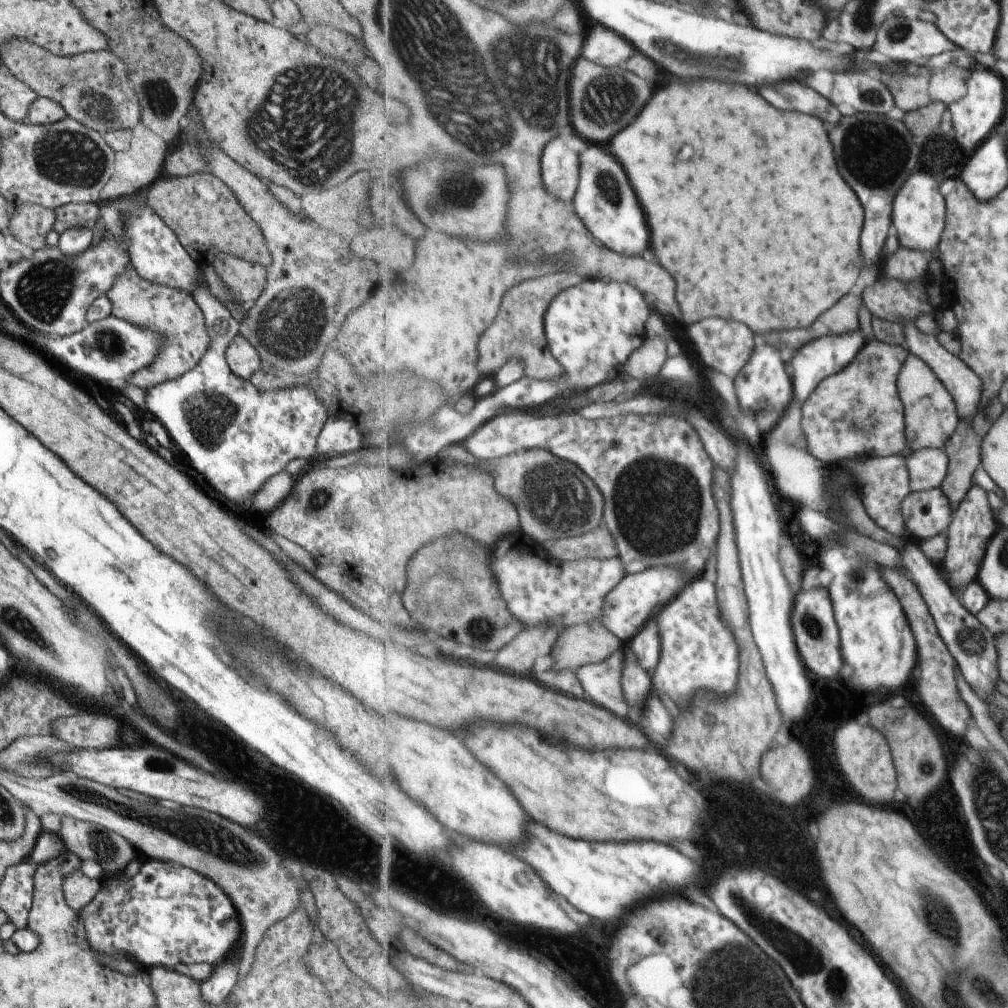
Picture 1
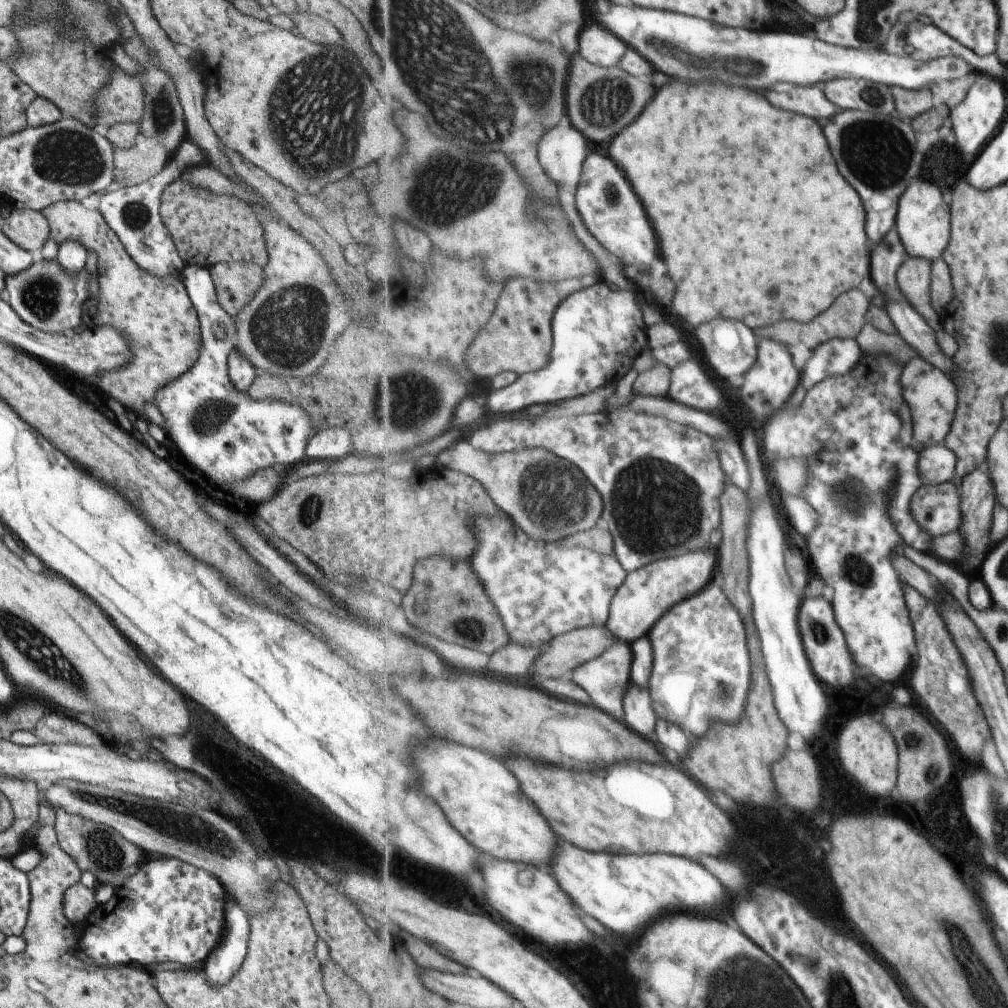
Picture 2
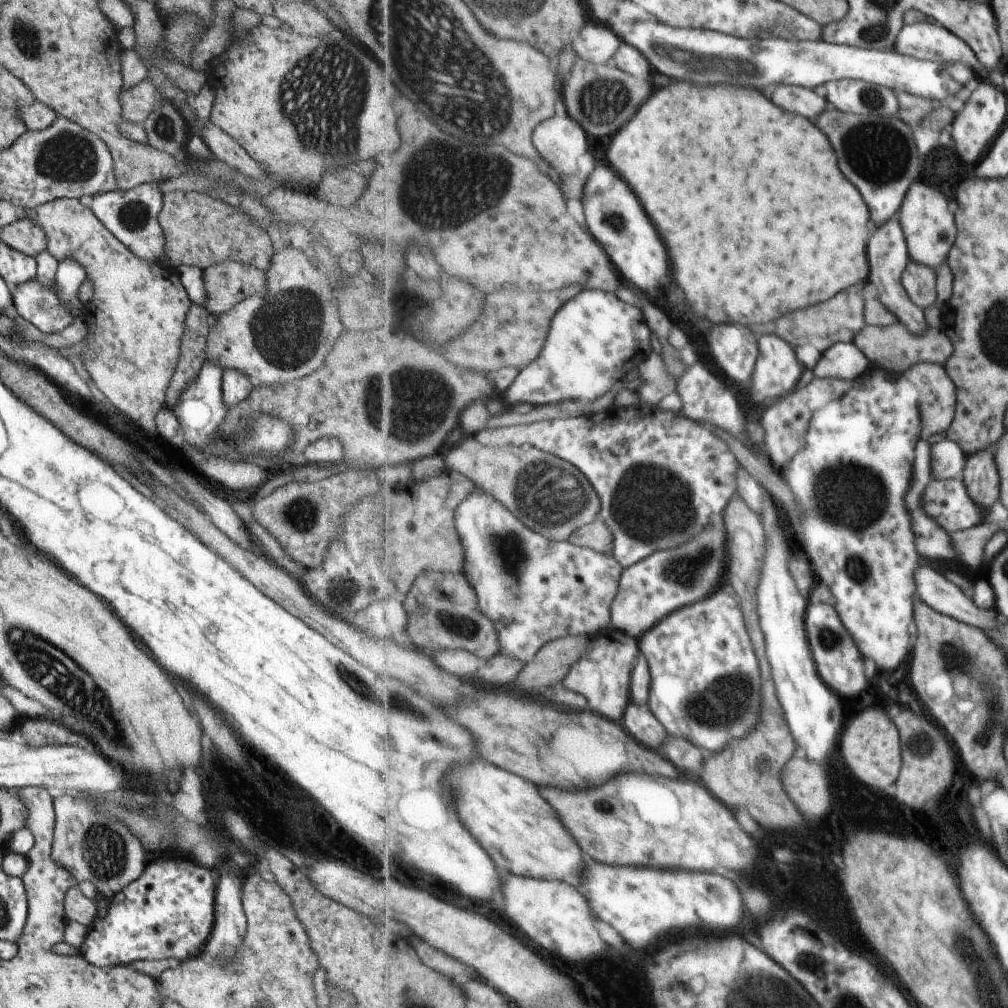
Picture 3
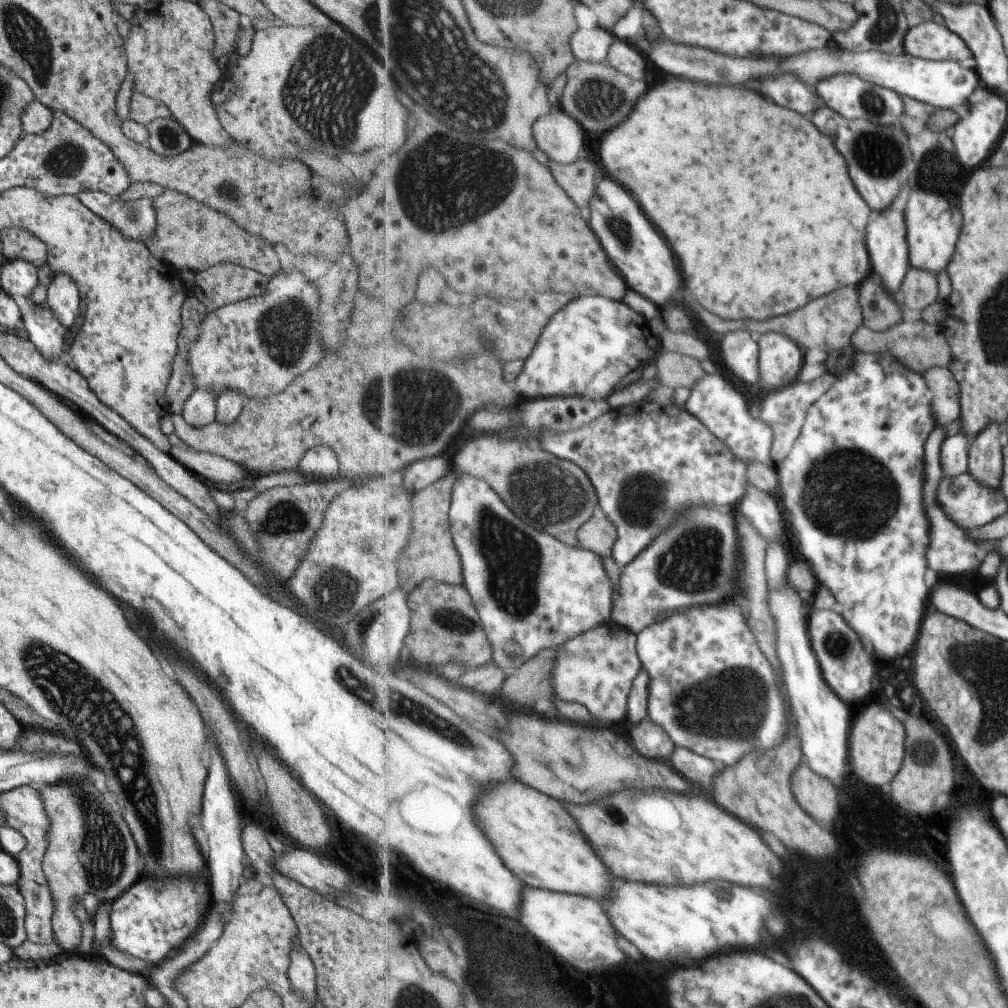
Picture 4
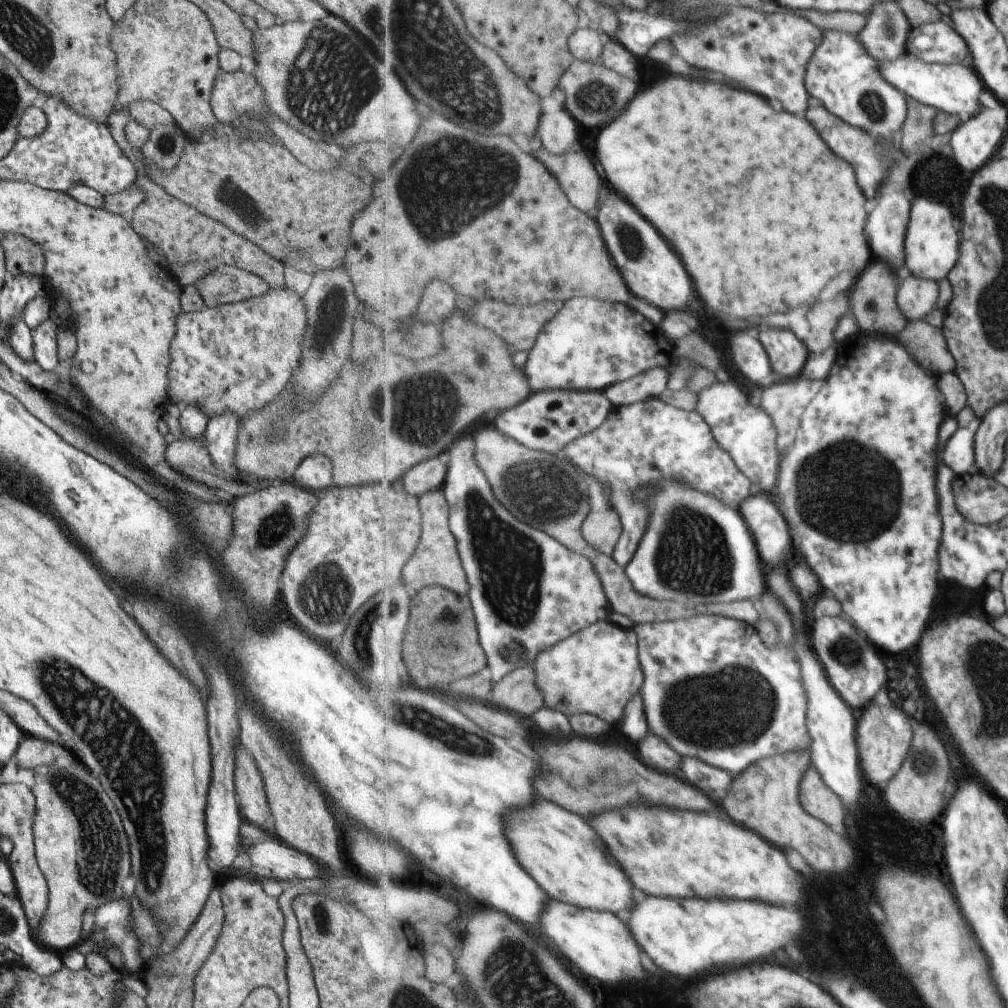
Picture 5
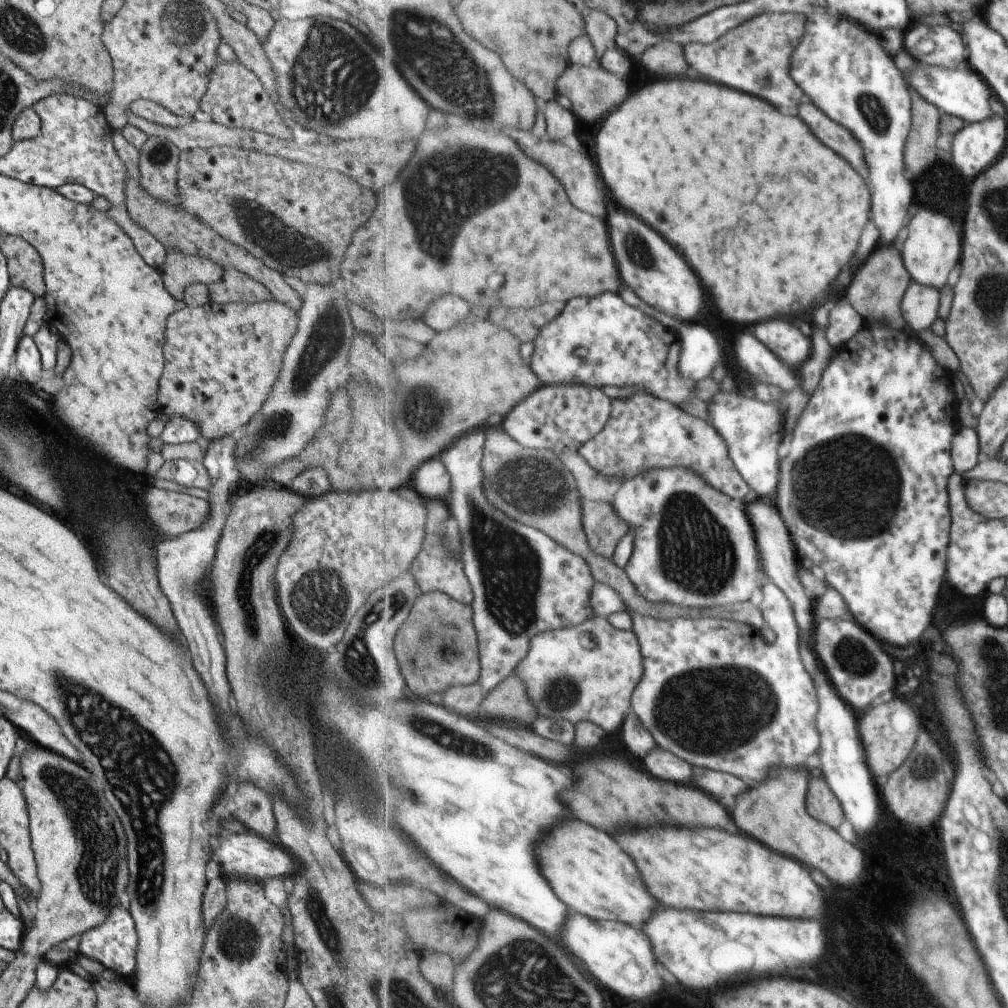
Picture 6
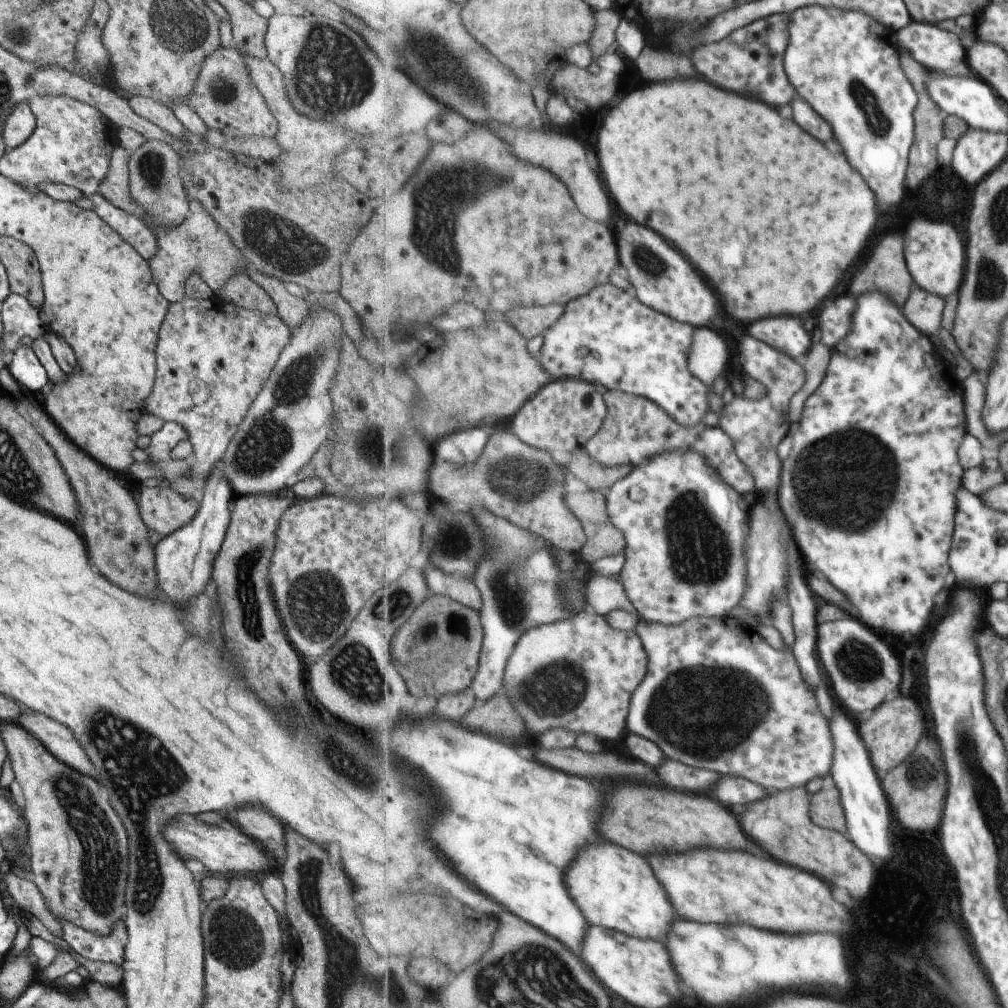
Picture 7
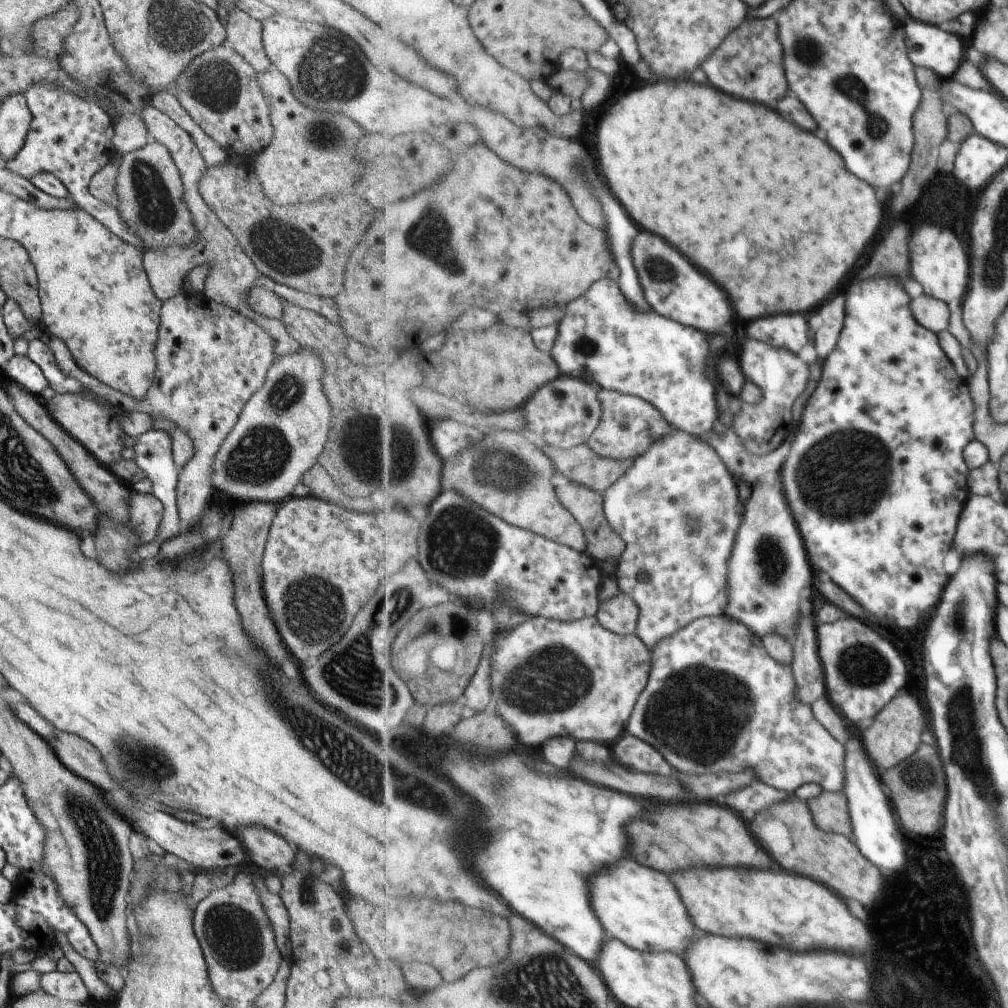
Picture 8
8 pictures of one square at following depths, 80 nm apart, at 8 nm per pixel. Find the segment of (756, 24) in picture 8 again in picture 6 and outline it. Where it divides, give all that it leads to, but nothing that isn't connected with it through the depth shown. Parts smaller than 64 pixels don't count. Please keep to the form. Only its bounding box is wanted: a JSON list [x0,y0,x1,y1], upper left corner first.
[684,13,808,108]

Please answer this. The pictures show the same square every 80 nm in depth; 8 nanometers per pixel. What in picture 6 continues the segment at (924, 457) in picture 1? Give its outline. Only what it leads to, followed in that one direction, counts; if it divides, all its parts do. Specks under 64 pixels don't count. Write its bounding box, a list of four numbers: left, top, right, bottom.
[952,427,980,474]

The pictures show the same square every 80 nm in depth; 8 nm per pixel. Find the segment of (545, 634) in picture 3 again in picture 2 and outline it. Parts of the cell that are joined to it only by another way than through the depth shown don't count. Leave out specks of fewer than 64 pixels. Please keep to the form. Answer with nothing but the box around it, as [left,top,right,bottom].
[470,517,629,650]

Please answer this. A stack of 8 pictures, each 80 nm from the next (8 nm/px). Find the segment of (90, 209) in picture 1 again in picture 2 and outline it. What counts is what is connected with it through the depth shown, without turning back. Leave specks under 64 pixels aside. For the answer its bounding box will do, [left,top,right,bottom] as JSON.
[39,201,202,416]

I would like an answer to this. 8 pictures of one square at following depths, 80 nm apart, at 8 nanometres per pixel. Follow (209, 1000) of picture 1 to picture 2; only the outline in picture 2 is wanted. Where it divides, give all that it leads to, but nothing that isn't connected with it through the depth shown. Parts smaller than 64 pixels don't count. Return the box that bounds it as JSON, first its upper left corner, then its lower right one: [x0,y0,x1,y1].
[201,890,250,987]

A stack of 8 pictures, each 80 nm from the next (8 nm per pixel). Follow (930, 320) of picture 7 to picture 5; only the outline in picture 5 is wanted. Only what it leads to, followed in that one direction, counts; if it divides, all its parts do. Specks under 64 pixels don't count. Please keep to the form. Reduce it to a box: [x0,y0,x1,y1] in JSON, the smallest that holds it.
[898,275,939,321]

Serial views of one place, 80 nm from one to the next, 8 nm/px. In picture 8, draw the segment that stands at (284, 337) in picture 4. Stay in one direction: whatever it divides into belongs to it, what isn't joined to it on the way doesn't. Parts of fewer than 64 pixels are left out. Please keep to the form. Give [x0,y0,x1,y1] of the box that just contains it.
[39,294,273,528]

